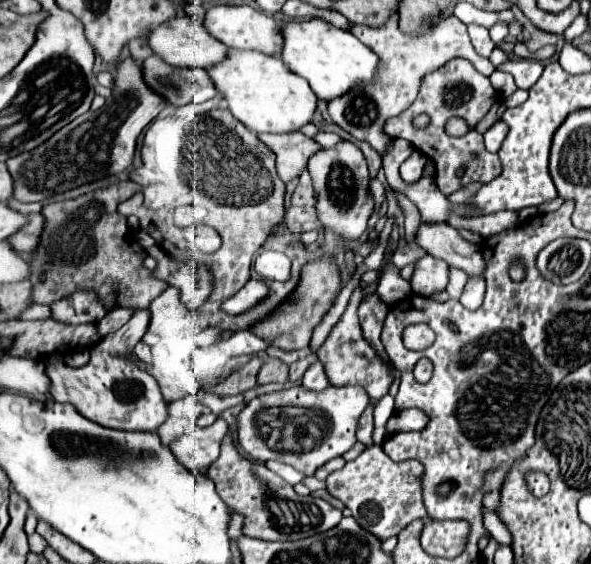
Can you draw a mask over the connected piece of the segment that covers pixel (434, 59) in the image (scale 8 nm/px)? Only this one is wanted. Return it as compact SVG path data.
M392 17L384 27L378 27L378 29L372 29L366 25L354 25L352 33L380 57L378 81L364 87L356 87L344 97L332 99L328 103L328 111L336 125L340 125L352 137L368 141L372 149L376 149L382 157L388 153L388 147L392 143L392 137L384 135L384 129L382 129L384 123L400 115L404 109L408 109L414 103L420 91L420 83L424 81L424 75L444 67L444 63L450 63L452 59L468 59L486 77L490 77L494 71L494 65L490 63L490 59L476 53L468 37L468 27L456 17L440 19L428 33L420 37L404 35L396 25L396 17Z

